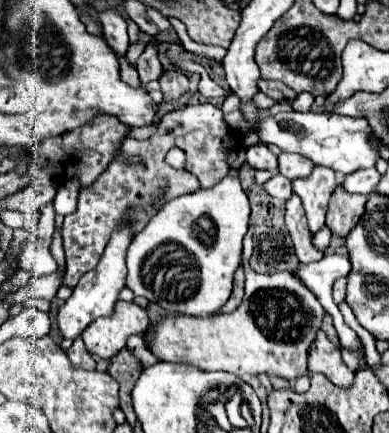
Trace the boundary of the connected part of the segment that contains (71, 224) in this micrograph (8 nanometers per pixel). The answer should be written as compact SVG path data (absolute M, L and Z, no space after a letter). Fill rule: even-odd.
M209 102L165 114L159 120L159 130L143 142L127 138L121 146L121 154L109 164L109 168L97 178L97 182L81 190L77 210L69 214L63 222L61 234L67 256L67 272L63 276L63 284L73 288L83 274L95 270L111 234L125 220L129 222L131 234L137 234L145 228L145 222L153 218L153 214L167 200L195 192L199 188L215 186L229 172L227 156L229 152L235 150L235 144L237 144L237 132L225 122L223 110ZM171 146L179 146L187 152L189 172L173 170L165 162L165 154L171 150ZM131 156L137 156L141 160L129 164L127 160Z

